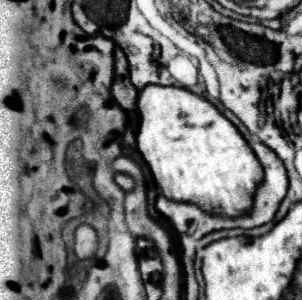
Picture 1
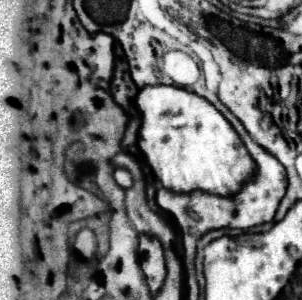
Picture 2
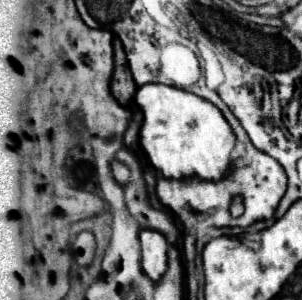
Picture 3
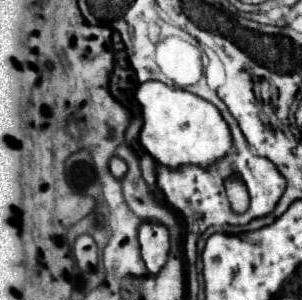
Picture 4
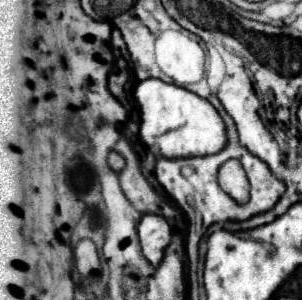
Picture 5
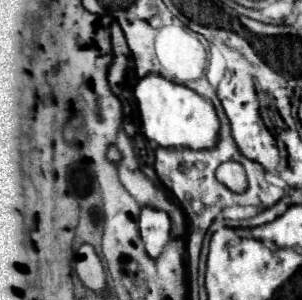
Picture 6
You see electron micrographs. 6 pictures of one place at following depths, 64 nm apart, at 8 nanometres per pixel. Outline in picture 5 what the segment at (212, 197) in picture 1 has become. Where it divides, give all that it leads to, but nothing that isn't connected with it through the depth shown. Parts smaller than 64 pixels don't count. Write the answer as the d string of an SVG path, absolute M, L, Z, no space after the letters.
M156 78L140 82L134 94L140 104L140 116L142 116L140 138L148 148L156 150L158 156L168 160L202 158L224 150L228 142L224 120L220 120L220 114L208 100L200 98L198 94L186 88L166 84Z

